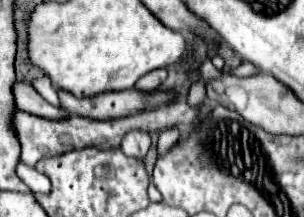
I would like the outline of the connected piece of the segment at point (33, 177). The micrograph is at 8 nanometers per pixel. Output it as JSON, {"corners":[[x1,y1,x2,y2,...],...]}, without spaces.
{"corners":[[18,163,16,173,30,187,32,193,50,193,50,179,44,173,38,173,36,169,26,167,24,163]]}

